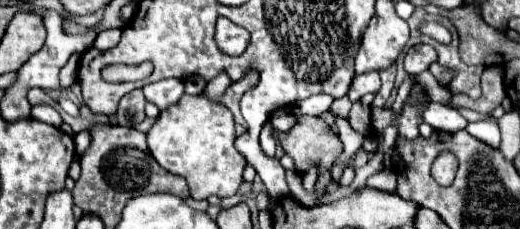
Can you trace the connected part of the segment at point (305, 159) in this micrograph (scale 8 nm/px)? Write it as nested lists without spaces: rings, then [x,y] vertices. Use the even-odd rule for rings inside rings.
[[[302,116],[302,118],[298,118],[298,120],[300,120],[300,122],[298,122],[292,130],[280,132],[280,138],[278,138],[278,140],[280,140],[284,152],[286,152],[290,158],[294,158],[294,162],[296,162],[296,172],[304,174],[314,162],[320,162],[320,164],[322,164],[322,174],[320,174],[320,178],[318,178],[318,182],[316,182],[316,192],[318,192],[318,194],[324,194],[324,192],[326,192],[326,184],[330,182],[330,168],[332,168],[334,160],[342,154],[342,142],[340,142],[338,134],[336,134],[322,118],[318,118],[318,116]]]

